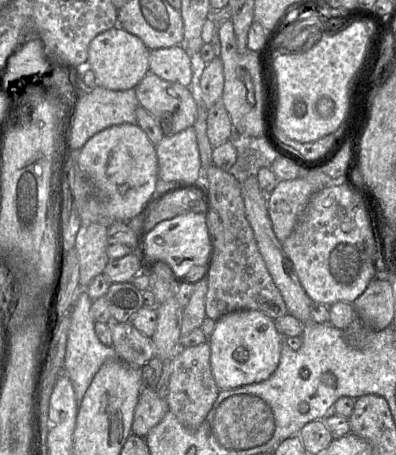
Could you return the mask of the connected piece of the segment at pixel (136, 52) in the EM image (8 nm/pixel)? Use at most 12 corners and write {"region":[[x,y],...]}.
{"region":[[116,26],[90,42],[85,68],[97,86],[134,89],[150,52]]}

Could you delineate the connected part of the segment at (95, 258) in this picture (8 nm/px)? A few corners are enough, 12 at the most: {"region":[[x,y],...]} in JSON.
{"region":[[82,224],[76,234],[79,285],[103,273],[108,227]]}

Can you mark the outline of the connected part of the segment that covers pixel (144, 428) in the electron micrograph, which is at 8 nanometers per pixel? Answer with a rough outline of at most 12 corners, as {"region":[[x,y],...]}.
{"region":[[142,388],[132,433],[146,437],[169,411],[166,398]]}

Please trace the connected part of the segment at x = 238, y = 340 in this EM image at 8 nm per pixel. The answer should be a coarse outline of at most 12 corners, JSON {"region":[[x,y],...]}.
{"region":[[237,310],[208,338],[219,390],[268,379],[282,335],[275,319]]}

